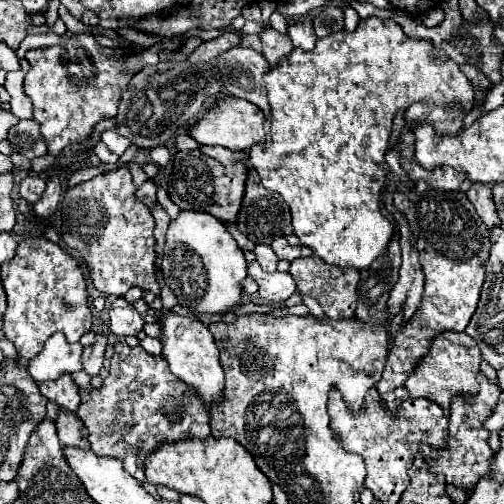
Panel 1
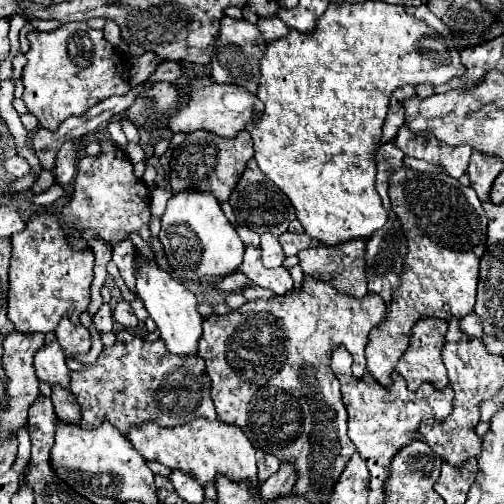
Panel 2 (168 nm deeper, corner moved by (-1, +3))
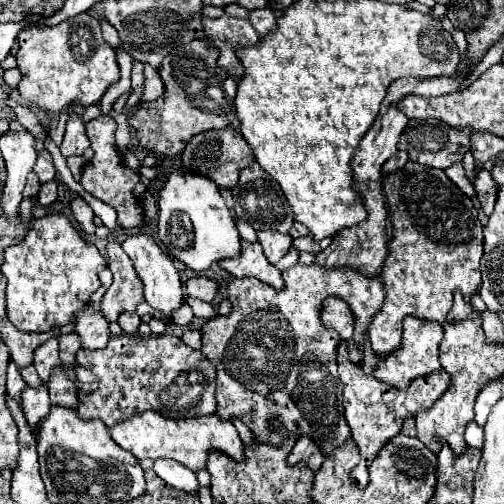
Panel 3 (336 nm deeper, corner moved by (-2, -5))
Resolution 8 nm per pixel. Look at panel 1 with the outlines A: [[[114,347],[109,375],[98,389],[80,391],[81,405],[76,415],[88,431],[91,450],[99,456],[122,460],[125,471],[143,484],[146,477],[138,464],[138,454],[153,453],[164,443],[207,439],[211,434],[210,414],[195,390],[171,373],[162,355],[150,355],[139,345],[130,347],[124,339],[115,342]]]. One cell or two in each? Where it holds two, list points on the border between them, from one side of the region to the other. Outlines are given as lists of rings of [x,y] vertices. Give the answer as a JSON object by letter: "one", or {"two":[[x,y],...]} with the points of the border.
{"A":"one"}

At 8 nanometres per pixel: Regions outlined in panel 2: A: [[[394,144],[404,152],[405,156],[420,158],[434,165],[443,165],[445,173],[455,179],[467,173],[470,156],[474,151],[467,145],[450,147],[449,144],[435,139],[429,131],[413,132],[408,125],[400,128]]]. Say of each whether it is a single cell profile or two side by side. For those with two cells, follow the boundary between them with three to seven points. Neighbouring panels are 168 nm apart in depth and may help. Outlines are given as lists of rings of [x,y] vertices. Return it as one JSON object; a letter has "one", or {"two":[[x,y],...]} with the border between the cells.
{"A":"one"}

